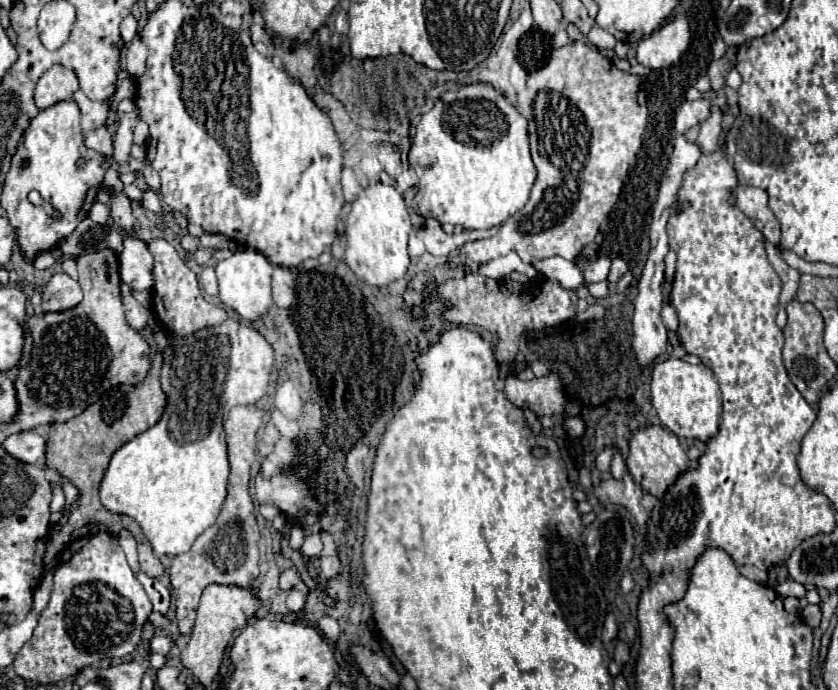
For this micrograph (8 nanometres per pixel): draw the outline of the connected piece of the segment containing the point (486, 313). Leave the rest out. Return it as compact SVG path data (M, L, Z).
M467 274L463 278L453 278L443 282L439 288L441 300L447 300L451 304L449 310L445 310L445 318L453 324L481 324L483 328L495 332L499 336L499 342L495 346L497 362L513 362L517 356L517 342L523 332L527 330L541 330L557 326L565 320L569 320L577 308L573 304L577 302L575 290L565 290L561 286L555 286L553 282L545 282L539 292L529 292L523 296L513 296L503 284L483 278L479 274Z

